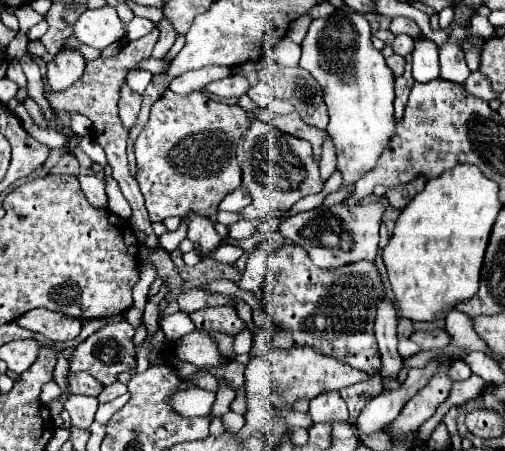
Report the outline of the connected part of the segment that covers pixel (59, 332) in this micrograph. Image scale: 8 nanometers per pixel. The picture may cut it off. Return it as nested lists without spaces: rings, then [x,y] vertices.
[[[31,309],[29,313],[17,319],[19,327],[25,327],[33,333],[39,333],[51,343],[67,343],[73,341],[81,333],[81,321],[65,317],[63,313],[55,313],[49,309]]]

